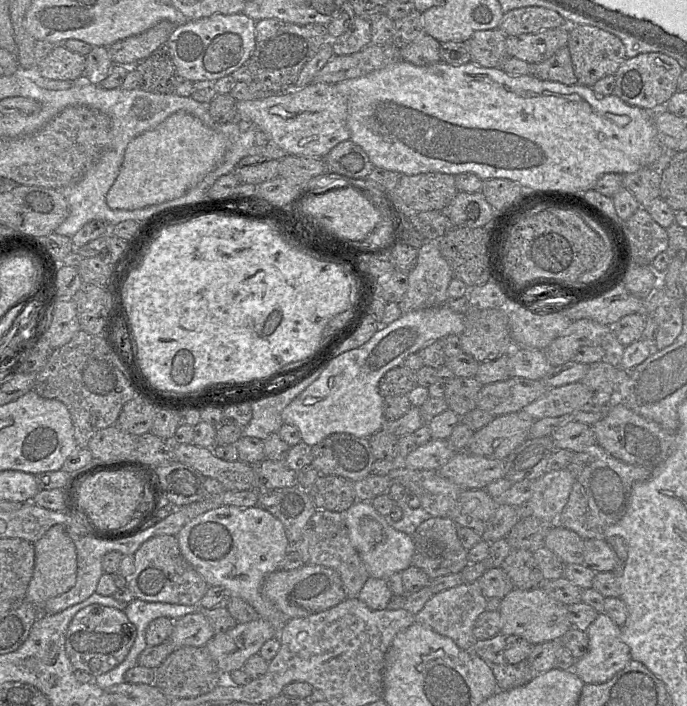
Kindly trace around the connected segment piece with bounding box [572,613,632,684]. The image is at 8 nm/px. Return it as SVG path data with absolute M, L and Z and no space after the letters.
M599 613L585 632L589 638L588 651L575 661L572 670L584 684L604 683L631 661L630 648L621 639L622 628L605 613Z

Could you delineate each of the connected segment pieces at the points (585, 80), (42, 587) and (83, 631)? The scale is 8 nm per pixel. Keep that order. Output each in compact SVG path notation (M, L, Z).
M594 26L569 27L567 47L578 83L588 87L615 74L626 60L620 39Z
M53 525L34 543L34 550L34 571L27 588L26 599L39 610L40 616L49 599L69 591L75 585L77 576L76 548L66 527Z
M90 604L78 611L69 624L65 649L75 669L97 677L125 660L136 636L136 627L129 621L125 612L99 604Z

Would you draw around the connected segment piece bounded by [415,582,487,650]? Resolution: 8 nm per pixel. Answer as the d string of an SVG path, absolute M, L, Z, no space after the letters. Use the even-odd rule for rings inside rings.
M476 582L462 583L434 594L415 614L415 622L449 637L460 648L471 650L477 641L473 635L473 627L479 615L486 611L486 603L487 598L482 594Z

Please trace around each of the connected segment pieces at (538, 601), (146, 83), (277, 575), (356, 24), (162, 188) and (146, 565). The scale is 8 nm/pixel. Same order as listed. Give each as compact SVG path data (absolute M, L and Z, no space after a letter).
M542 586L529 590L514 588L501 599L498 611L501 618L500 633L520 637L532 645L560 640L572 627L567 606L549 596Z
M167 44L162 45L151 55L144 60L138 62L136 65L129 67L136 68L141 76L140 89L157 94L174 94L176 91L176 77L177 72L174 61Z
M303 565L292 570L276 570L264 579L262 594L288 619L325 611L347 599L338 572L321 565Z
M357 15L340 37L331 39L334 55L351 55L361 51L369 44L371 44L371 19L366 19Z
M177 111L156 128L131 140L119 175L106 195L106 203L111 209L135 210L179 198L221 163L227 149L228 138L225 135L207 127L193 115Z
M157 535L143 542L133 554L134 572L128 588L135 598L147 602L198 605L209 588L204 578L186 561L174 535Z

